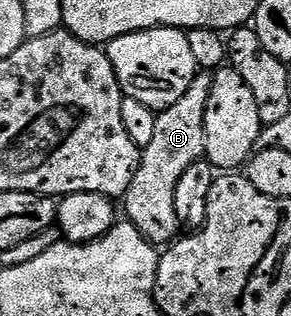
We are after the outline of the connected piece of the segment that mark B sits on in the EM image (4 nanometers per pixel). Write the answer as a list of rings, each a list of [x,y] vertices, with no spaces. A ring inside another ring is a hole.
[[[197,74],[196,80],[170,105],[159,112],[154,125],[154,138],[150,145],[142,149],[140,164],[132,175],[130,189],[122,196],[122,211],[127,222],[136,226],[138,233],[146,237],[154,245],[168,245],[177,238],[180,226],[178,216],[174,214],[174,189],[178,189],[178,181],[182,173],[190,169],[190,165],[201,162],[204,153],[204,118],[206,117],[206,101],[210,97],[212,75]]]

